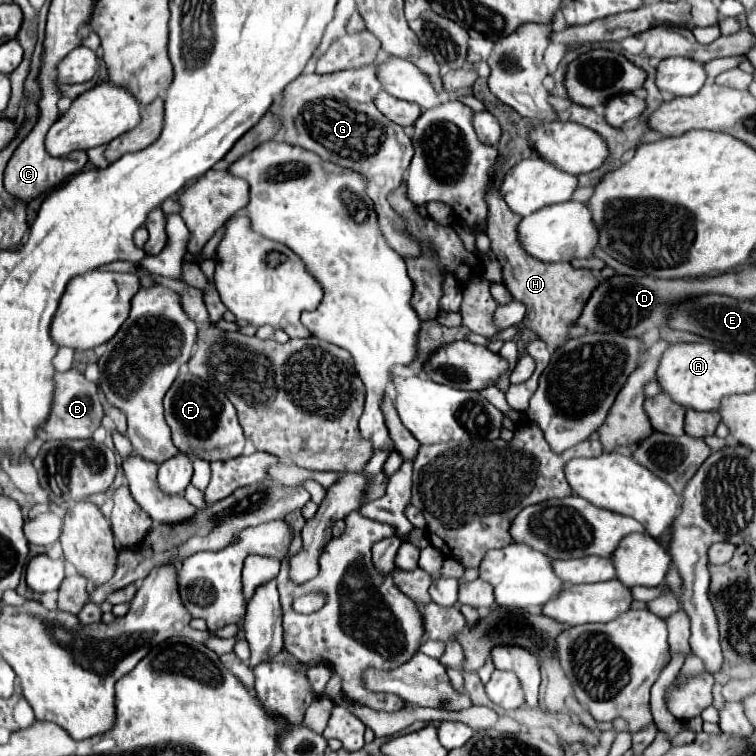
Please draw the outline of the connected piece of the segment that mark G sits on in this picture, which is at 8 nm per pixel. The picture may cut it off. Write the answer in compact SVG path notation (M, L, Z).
M375 62L333 74L301 74L295 82L287 84L281 100L273 102L269 112L285 130L283 140L287 144L301 146L327 162L335 162L363 174L369 180L367 194L375 202L379 226L389 246L403 258L417 258L421 252L419 240L405 232L403 216L389 206L387 198L387 194L395 192L403 184L405 170L413 158L413 144L409 136L405 136L403 128L385 118L373 104L373 96L381 90L377 68L379 64Z

